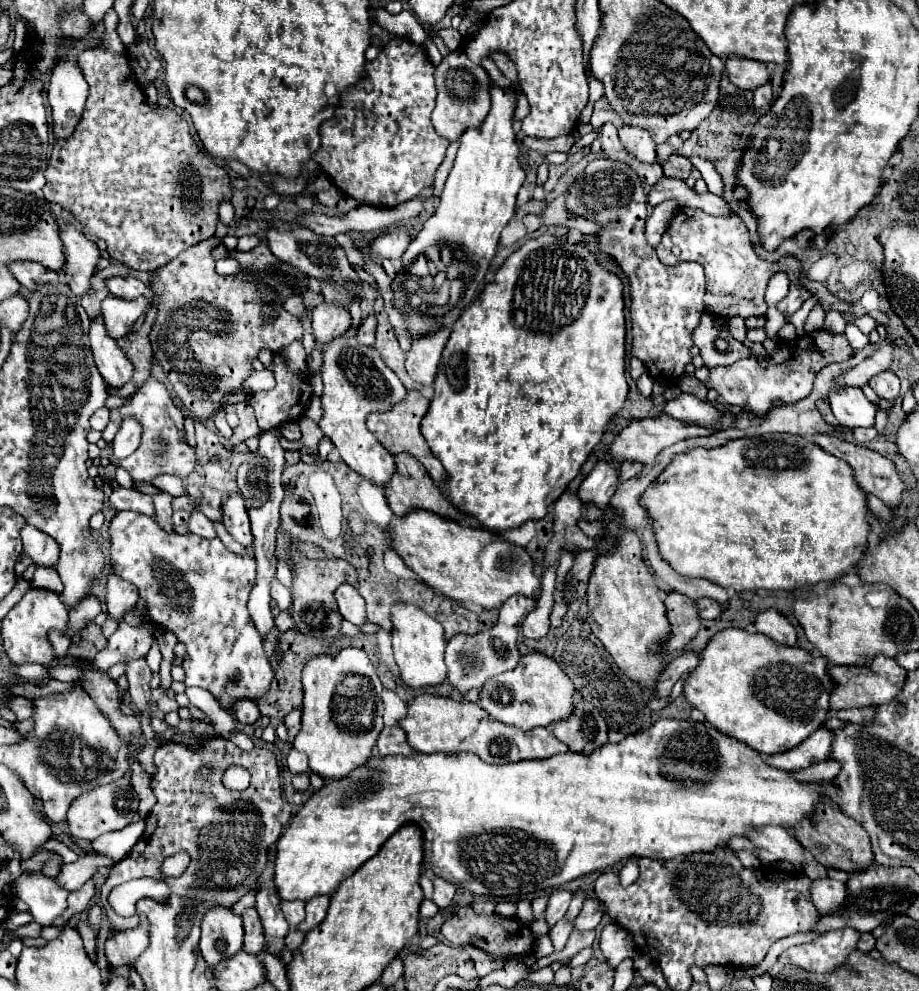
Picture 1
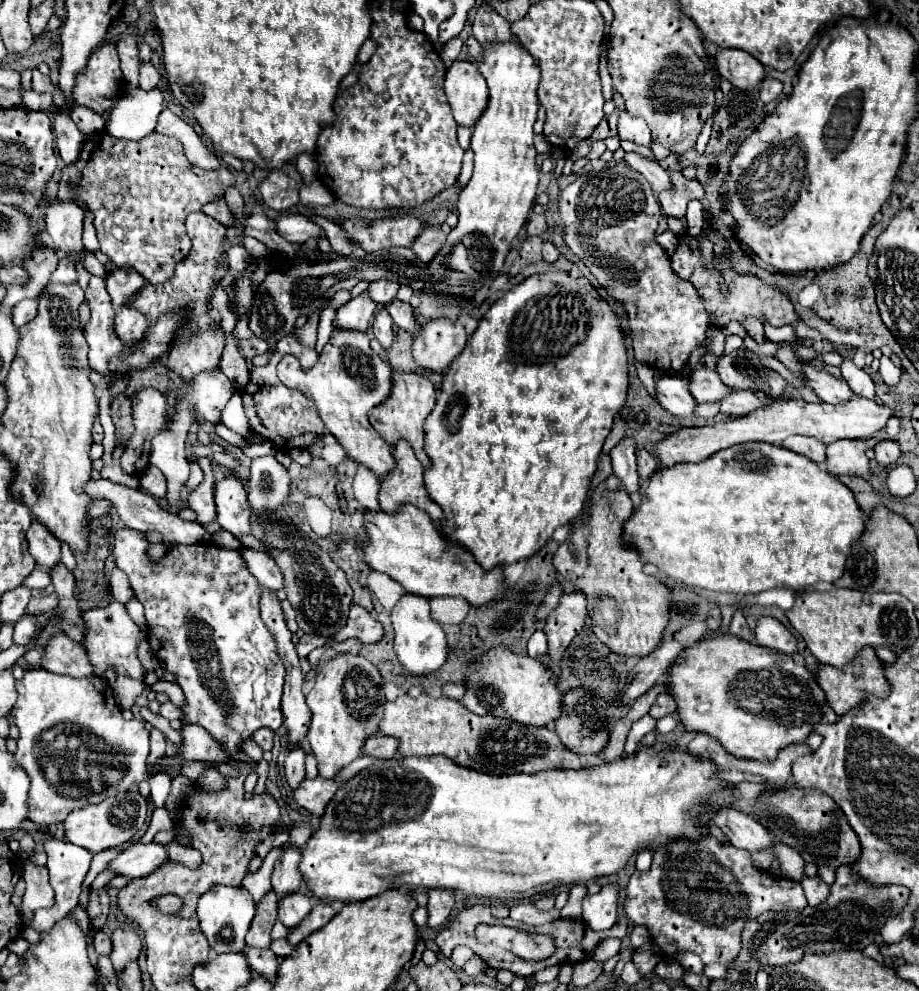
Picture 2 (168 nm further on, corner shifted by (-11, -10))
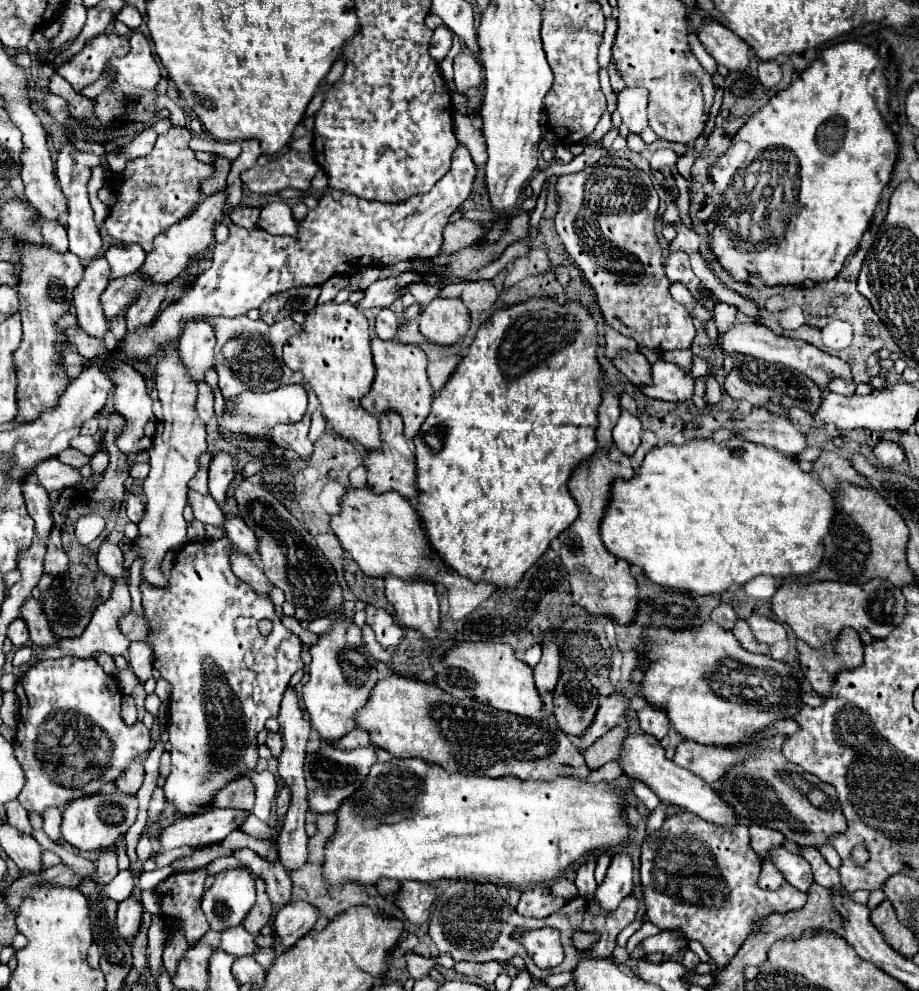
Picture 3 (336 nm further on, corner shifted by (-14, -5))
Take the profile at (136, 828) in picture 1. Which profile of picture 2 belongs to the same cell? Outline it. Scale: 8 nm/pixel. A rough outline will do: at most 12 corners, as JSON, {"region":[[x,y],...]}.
{"region":[[46,840],[56,908],[24,922],[48,932],[76,904],[92,854],[68,840]]}

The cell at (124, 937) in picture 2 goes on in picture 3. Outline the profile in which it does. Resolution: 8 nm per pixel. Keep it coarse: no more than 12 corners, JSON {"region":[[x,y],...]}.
{"region":[[129,895],[117,909],[117,931],[133,941],[141,925],[141,903]]}

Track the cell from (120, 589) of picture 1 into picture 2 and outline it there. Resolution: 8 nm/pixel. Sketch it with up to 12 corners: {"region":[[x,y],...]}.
{"region":[[112,570],[110,594],[116,602],[128,604],[134,598],[128,576]]}

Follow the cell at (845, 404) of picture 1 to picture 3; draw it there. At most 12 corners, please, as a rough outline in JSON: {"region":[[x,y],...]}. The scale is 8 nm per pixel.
{"region":[[761,323],[717,333],[723,355],[751,355],[801,371],[821,389],[849,365]]}

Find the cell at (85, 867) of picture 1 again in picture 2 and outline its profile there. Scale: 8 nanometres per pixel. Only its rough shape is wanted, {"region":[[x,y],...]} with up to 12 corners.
{"region":[[136,844],[120,852],[108,870],[142,878],[168,852],[162,844]]}

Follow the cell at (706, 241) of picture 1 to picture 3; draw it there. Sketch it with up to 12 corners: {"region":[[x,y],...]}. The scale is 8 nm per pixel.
{"region":[[683,251],[665,255],[665,275],[691,291],[697,303],[713,309],[715,303],[703,297],[699,281],[691,271],[689,255]]}

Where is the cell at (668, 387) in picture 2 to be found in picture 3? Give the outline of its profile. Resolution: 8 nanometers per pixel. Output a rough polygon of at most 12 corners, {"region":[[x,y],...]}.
{"region":[[617,353],[613,365],[635,385],[651,379],[641,353]]}

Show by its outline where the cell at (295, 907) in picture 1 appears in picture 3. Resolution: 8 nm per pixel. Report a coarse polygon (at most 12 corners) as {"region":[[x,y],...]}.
{"region":[[251,849],[233,855],[265,881],[273,905],[291,901],[291,879],[279,861]]}

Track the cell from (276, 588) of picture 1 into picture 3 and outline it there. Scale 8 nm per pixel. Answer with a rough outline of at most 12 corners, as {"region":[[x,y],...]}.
{"region":[[227,513],[223,529],[235,549],[255,557],[253,531]]}

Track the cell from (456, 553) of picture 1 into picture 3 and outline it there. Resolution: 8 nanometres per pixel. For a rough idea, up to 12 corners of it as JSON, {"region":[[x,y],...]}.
{"region":[[347,487],[331,529],[369,577],[449,571],[413,505]]}

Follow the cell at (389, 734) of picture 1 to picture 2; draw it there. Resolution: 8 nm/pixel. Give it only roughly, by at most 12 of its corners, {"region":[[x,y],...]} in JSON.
{"region":[[372,736],[366,756],[396,758],[400,740]]}

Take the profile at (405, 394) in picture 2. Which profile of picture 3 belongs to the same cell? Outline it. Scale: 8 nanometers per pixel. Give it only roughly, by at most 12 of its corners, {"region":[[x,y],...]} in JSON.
{"region":[[371,339],[375,379],[361,407],[393,407],[413,441],[433,389],[417,345]]}

